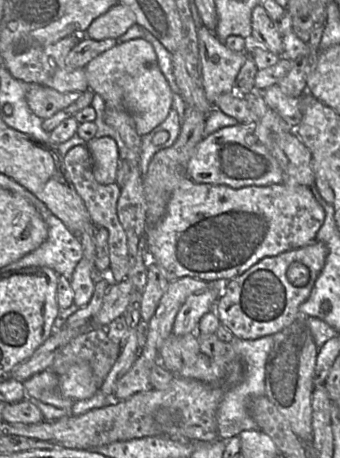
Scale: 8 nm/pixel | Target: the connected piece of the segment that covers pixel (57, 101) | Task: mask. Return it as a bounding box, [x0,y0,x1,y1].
[26,83,81,119]

